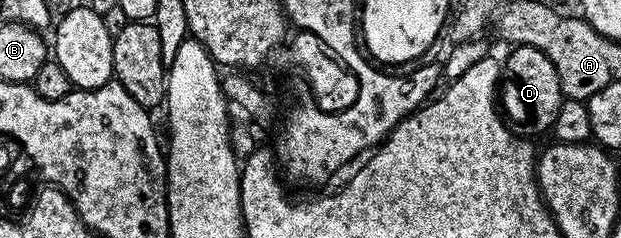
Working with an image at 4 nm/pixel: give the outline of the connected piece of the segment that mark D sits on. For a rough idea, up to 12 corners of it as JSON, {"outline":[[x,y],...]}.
{"outline":[[534,46],[503,58],[510,130],[550,129],[563,101],[555,64]]}

